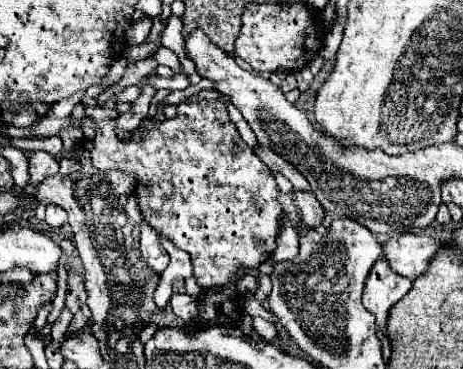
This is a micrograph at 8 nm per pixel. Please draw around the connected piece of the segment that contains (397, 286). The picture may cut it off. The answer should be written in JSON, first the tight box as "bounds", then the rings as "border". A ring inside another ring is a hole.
{"bounds":[363,259,411,337],"border":[[[379,259],[373,269],[371,275],[365,283],[365,293],[363,293],[363,305],[365,309],[369,309],[369,313],[373,313],[377,317],[377,327],[379,331],[383,331],[383,335],[387,337],[387,317],[389,317],[389,309],[411,289],[409,279],[395,275],[385,259]]]}

